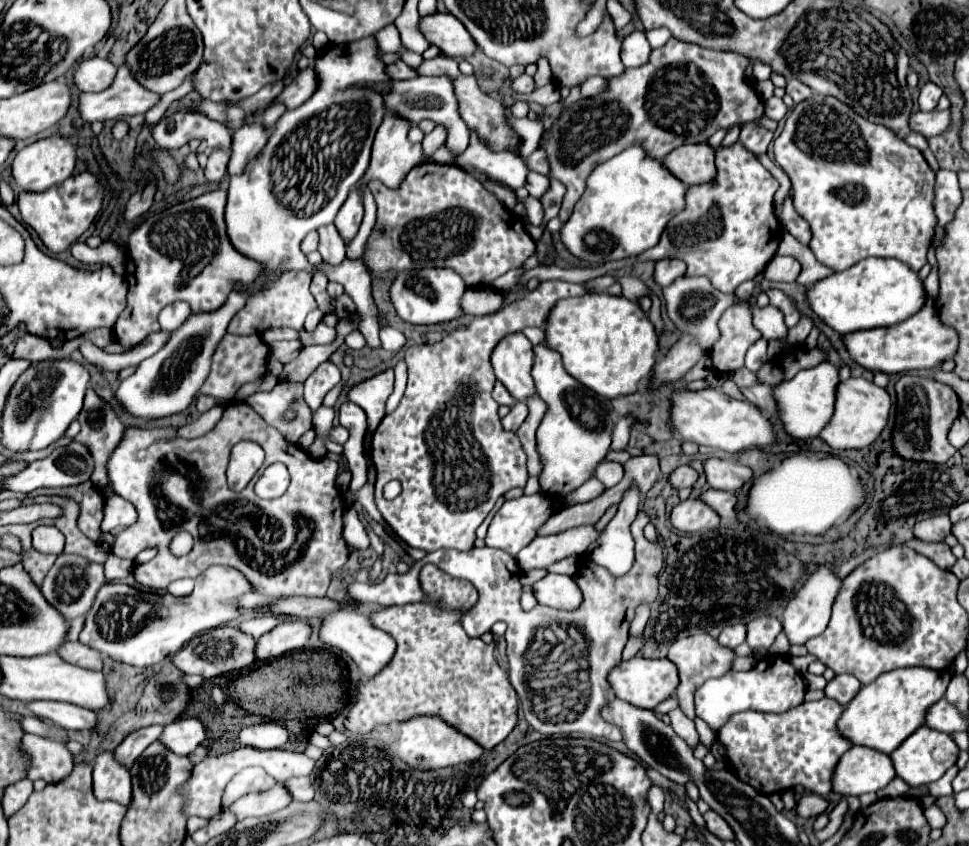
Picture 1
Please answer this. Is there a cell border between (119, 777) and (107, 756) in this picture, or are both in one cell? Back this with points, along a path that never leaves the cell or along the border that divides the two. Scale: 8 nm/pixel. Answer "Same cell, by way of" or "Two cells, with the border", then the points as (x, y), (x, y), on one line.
Same cell, by way of (113, 767)

